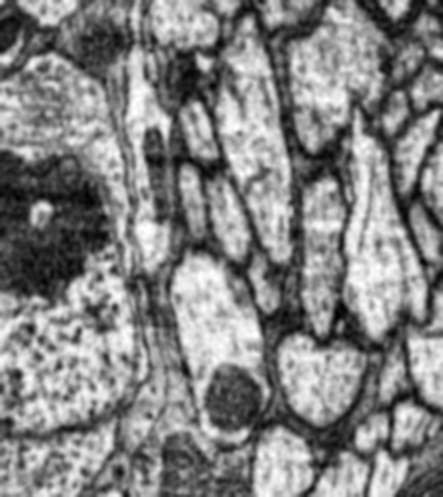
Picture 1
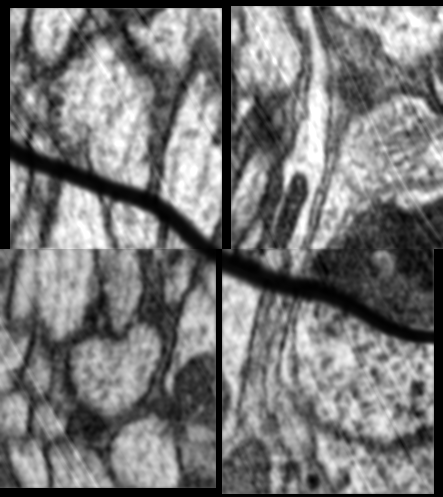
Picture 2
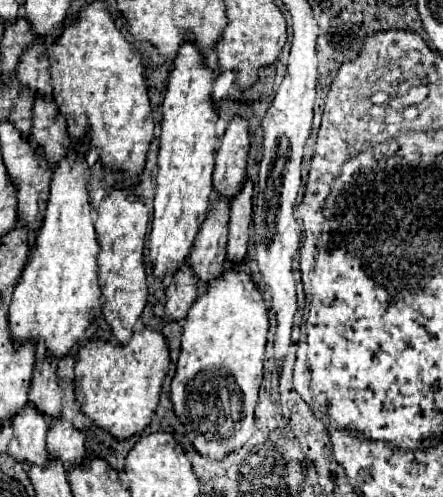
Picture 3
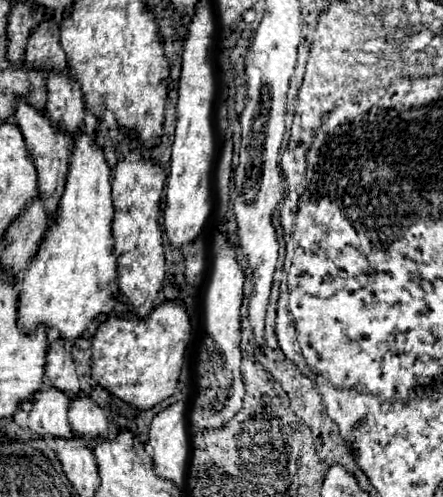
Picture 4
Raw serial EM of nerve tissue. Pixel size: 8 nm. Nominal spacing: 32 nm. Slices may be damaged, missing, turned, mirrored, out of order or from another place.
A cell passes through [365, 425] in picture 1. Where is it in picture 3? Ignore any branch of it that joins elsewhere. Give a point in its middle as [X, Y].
[65, 443]

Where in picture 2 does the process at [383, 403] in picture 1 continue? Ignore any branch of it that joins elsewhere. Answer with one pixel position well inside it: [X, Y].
[36, 376]

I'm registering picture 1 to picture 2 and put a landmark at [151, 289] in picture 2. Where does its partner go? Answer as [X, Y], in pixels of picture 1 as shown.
[292, 302]

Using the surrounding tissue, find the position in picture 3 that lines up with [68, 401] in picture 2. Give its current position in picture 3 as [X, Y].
[81, 413]

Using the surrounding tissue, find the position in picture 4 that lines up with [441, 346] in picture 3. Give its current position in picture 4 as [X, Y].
[437, 290]

